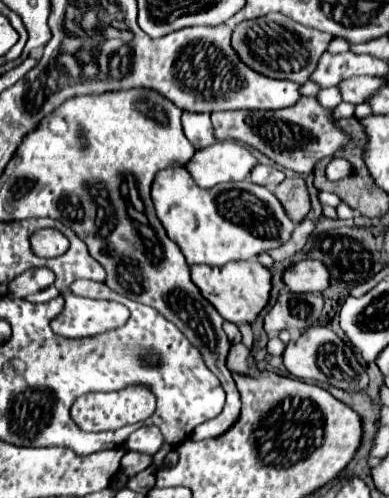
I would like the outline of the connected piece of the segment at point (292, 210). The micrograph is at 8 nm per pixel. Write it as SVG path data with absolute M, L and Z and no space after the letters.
M300 176L286 178L284 182L280 182L276 186L274 194L278 196L278 200L282 202L282 206L286 208L288 216L294 222L302 222L306 218L306 214L310 212L310 196L308 196L304 178L300 178Z

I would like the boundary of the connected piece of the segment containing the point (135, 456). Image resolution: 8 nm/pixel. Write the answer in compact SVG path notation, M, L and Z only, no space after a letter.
M126 452L122 458L122 470L126 472L126 476L134 476L134 474L146 470L148 466L152 466L152 456L148 456L148 454Z

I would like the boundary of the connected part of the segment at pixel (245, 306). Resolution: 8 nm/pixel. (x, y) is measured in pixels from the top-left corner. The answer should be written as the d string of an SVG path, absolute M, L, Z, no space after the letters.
M258 260L228 262L228 266L192 266L192 280L200 288L202 296L220 312L220 316L232 324L250 324L258 318L268 304L272 290L270 270Z

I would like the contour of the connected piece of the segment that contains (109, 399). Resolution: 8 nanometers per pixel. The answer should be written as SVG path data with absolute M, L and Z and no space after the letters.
M130 386L120 392L92 392L80 396L72 406L72 418L84 432L116 430L126 424L142 422L154 414L154 394L146 386Z

